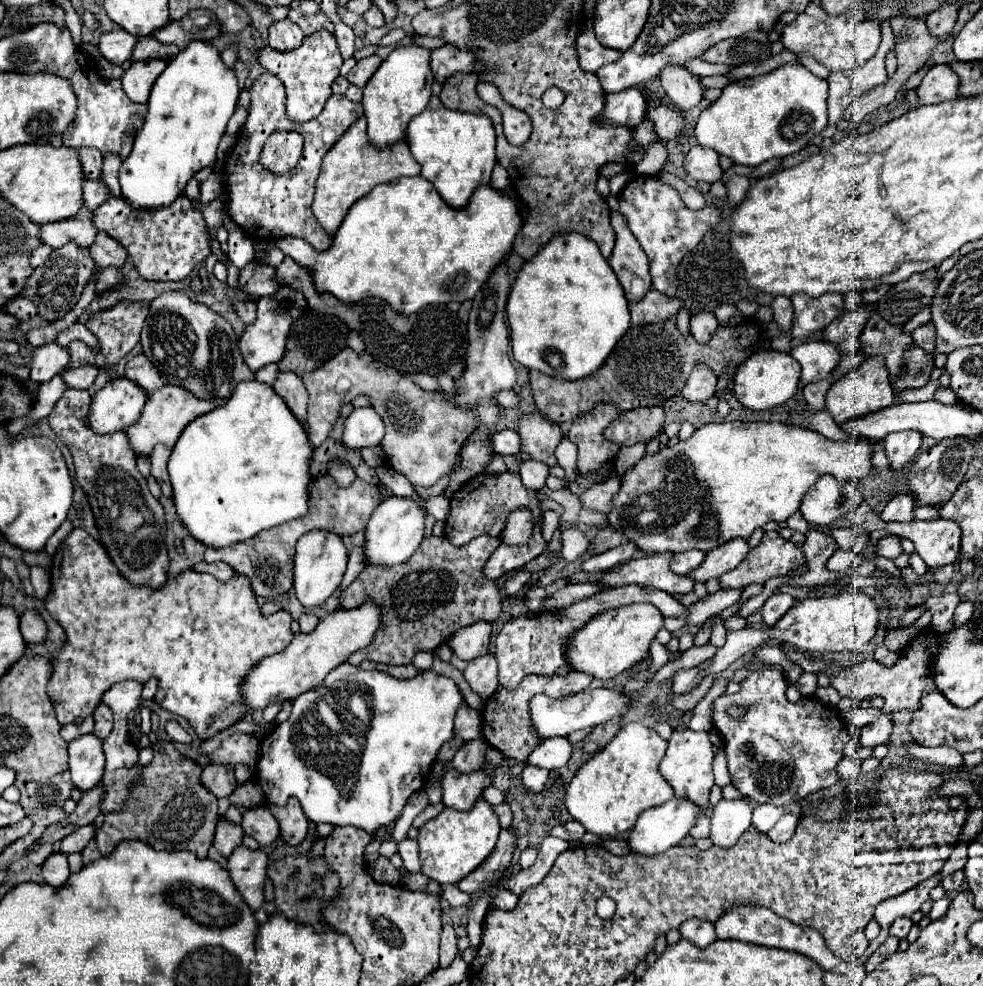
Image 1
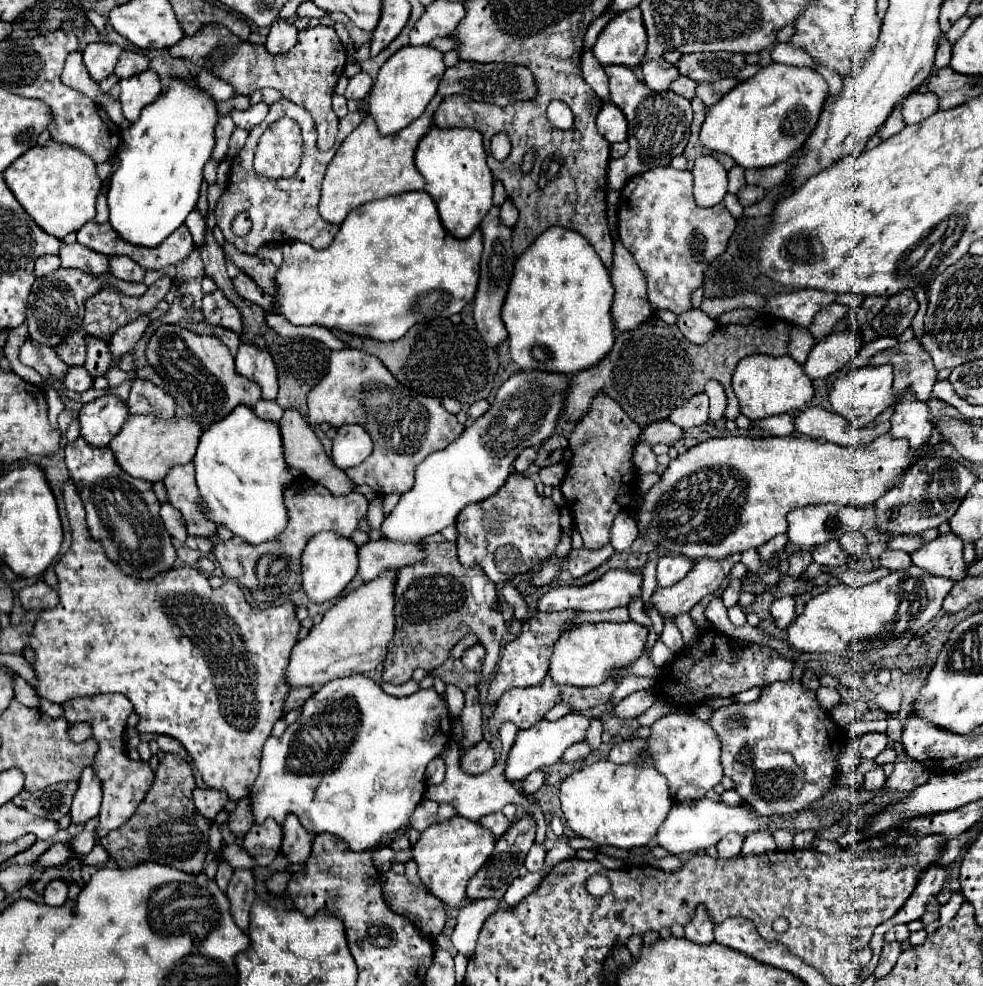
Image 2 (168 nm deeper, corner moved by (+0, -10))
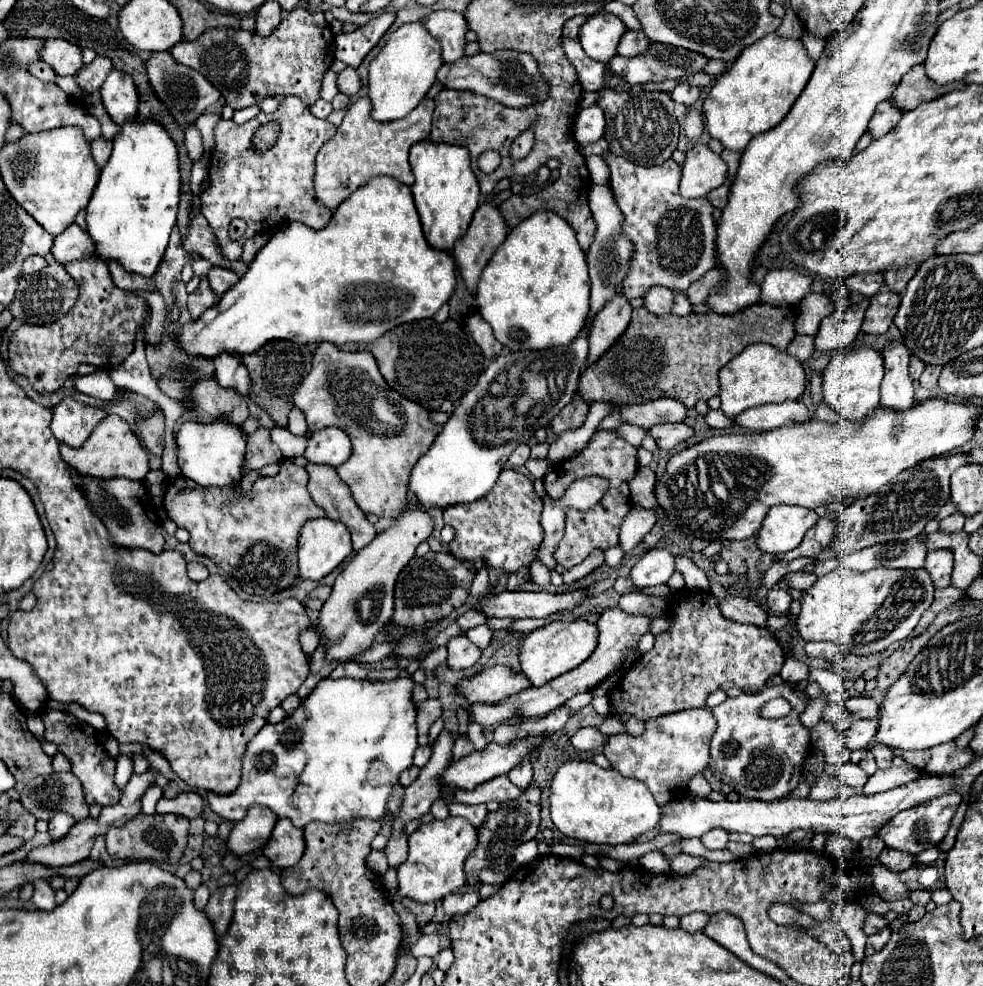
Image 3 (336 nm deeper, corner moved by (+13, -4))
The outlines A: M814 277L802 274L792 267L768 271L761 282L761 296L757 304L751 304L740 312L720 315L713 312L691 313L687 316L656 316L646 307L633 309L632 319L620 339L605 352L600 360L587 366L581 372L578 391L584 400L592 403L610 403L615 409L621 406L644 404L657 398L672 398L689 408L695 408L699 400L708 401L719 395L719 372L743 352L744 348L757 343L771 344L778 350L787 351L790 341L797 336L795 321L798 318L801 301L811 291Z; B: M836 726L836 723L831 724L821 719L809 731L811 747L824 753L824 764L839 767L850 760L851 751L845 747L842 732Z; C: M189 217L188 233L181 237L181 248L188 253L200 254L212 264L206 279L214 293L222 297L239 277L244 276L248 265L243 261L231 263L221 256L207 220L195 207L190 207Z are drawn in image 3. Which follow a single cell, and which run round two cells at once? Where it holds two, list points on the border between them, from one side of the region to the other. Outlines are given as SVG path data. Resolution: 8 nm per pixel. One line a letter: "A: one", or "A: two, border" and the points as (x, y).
A: two, border (760, 301), (788, 306), (800, 303)
B: one
C: two, border (212, 265), (228, 267), (238, 277)

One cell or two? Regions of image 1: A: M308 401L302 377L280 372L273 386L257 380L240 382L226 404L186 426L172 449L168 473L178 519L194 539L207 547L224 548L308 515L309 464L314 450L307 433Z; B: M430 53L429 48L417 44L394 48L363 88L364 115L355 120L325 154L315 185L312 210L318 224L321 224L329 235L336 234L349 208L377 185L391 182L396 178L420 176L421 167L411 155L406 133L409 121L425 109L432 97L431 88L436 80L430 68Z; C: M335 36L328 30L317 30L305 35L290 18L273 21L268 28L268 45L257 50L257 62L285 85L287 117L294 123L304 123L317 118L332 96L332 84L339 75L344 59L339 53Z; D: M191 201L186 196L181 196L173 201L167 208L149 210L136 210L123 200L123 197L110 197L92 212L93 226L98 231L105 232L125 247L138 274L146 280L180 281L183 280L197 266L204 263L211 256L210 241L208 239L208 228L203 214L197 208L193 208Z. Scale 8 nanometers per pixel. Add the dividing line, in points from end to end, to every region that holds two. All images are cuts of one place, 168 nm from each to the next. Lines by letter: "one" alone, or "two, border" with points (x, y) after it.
A: two, border (272, 386), (288, 409), (306, 432)
B: two, border (364, 115), (367, 122), (366, 134), (374, 146), (390, 146), (405, 138)
C: two, border (306, 35), (299, 45), (286, 51), (277, 50), (267, 45)
D: one

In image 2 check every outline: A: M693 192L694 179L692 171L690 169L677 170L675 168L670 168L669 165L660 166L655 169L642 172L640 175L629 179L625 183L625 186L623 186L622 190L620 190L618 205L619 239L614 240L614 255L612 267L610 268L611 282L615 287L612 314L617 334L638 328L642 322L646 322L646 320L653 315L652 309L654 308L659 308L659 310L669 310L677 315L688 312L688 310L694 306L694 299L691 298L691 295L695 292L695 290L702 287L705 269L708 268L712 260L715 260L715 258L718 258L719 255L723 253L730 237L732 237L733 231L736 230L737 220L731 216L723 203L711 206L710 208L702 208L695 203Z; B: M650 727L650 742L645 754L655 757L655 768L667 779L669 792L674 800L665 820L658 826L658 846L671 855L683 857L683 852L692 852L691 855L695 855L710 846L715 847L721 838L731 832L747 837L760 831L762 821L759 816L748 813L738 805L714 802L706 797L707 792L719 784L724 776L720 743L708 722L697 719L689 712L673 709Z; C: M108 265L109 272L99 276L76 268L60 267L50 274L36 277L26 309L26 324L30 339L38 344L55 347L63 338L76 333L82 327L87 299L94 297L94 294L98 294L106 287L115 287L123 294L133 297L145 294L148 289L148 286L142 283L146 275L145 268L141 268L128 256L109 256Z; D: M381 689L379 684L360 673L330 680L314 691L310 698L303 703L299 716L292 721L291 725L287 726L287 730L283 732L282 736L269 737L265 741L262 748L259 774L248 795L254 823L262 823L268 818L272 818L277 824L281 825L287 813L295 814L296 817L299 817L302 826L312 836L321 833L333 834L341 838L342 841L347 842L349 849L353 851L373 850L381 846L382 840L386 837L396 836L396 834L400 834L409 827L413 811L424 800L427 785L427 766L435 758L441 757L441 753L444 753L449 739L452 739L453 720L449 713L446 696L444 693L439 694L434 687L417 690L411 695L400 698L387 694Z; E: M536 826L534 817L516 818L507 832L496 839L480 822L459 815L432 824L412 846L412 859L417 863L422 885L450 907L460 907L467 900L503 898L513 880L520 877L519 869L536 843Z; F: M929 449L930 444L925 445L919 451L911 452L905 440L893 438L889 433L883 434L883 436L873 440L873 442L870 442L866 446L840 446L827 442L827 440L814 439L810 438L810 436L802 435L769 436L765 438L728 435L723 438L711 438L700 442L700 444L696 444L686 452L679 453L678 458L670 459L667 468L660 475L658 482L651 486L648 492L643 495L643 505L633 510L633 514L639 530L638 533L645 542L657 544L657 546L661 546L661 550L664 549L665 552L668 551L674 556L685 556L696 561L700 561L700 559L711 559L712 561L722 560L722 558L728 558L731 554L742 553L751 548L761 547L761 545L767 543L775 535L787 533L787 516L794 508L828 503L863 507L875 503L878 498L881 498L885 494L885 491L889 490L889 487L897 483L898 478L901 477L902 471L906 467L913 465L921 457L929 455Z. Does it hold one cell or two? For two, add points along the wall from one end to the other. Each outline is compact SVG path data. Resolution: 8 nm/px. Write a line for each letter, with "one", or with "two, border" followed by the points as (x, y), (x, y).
A: two, border (619, 238), (632, 254), (644, 276), (646, 296), (652, 308)
B: two, border (705, 797), (696, 800), (674, 801)
C: two, border (108, 272), (114, 277), (126, 281), (141, 282)
D: one
E: two, border (496, 839), (492, 851), (466, 884), (465, 897), (467, 899)
F: one

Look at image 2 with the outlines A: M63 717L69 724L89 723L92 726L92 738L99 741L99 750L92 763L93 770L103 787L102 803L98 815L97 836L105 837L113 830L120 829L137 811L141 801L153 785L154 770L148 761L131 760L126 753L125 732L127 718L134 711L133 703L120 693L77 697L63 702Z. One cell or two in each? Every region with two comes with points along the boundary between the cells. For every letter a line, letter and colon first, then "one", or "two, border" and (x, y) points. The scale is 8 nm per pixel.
A: one

